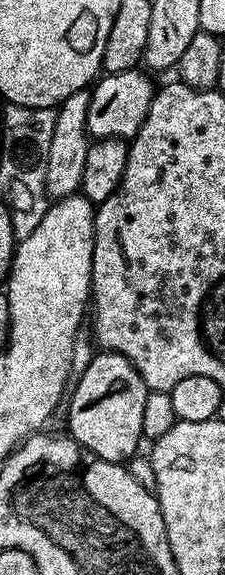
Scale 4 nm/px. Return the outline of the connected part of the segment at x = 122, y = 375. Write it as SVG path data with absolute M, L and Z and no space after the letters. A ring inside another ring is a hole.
M112 350L93 353L92 362L75 379L66 402L67 433L102 460L123 463L139 451L136 449L142 443L142 412L149 392L148 385L126 356Z

